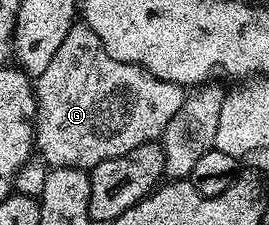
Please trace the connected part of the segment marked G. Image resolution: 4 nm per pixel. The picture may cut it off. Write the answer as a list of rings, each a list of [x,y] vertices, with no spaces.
[[[76,22],[72,26],[72,30],[68,30],[68,35],[65,36],[60,50],[56,50],[56,54],[52,57],[52,62],[48,66],[48,70],[44,70],[44,74],[36,77],[34,98],[38,102],[38,110],[34,114],[34,143],[36,145],[37,155],[50,168],[80,168],[83,170],[95,168],[97,164],[104,162],[108,158],[116,158],[120,154],[128,154],[128,150],[136,150],[136,146],[157,141],[161,137],[163,130],[168,126],[168,122],[172,122],[172,117],[176,115],[176,110],[180,110],[180,106],[186,100],[186,97],[187,93],[184,91],[183,85],[164,82],[160,78],[156,78],[148,70],[144,70],[138,64],[120,62],[116,58],[112,58],[112,54],[108,54],[108,50],[104,50],[100,38],[96,38],[94,31],[86,24]]]

